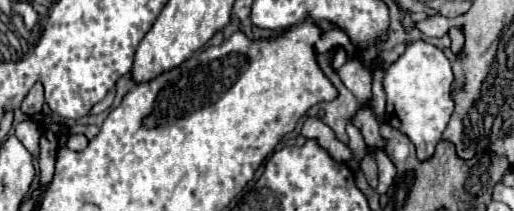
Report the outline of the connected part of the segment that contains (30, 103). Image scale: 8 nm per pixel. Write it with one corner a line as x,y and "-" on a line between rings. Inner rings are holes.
35,83
33,89
29,91
29,95
25,97
25,101
21,105
21,111
31,117
33,113
41,111
41,107
43,107
43,85
41,83

